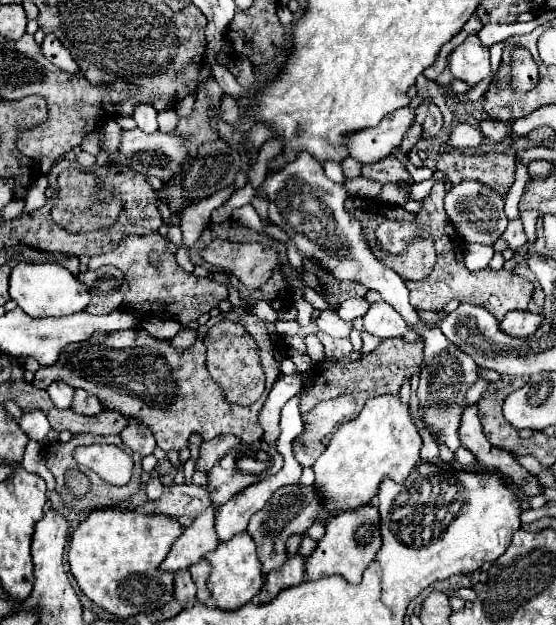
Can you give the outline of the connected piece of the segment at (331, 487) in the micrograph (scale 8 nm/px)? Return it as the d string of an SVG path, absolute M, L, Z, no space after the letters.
M378 396L366 402L366 406L362 408L362 412L352 418L350 422L344 422L332 436L328 448L324 450L324 454L314 462L312 470L316 474L316 494L320 496L322 506L336 516L342 510L354 510L358 506L364 504L372 504L372 500L378 494L378 488L382 484L384 478L390 478L394 482L404 482L406 476L410 474L410 470L418 464L420 460L420 448L422 448L422 438L418 434L418 428L414 426L410 414L408 414L408 406L402 406L398 396Z

